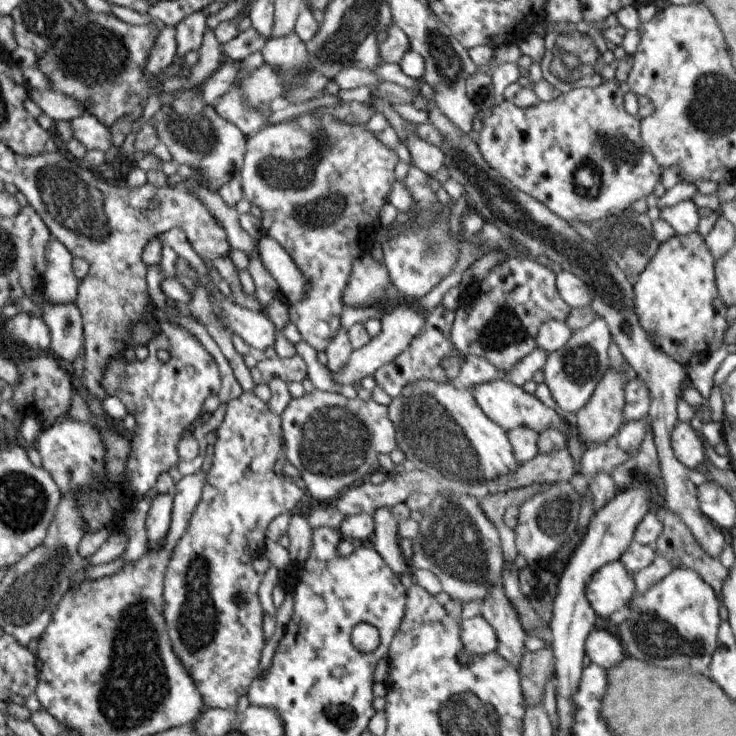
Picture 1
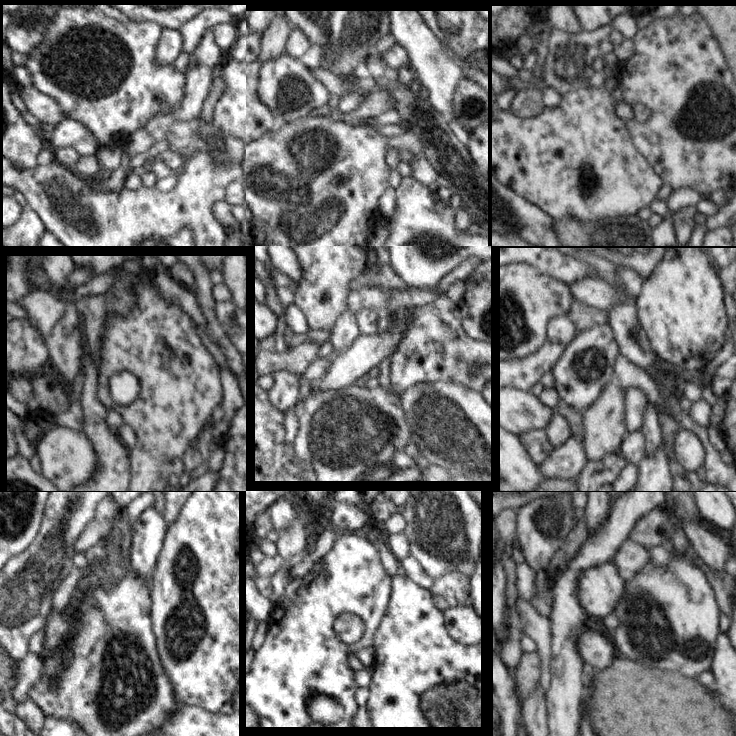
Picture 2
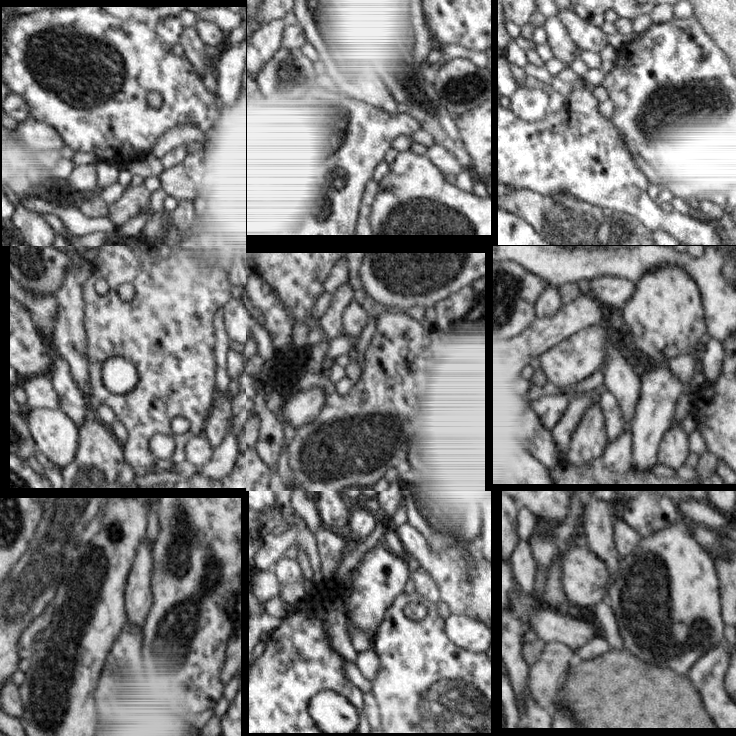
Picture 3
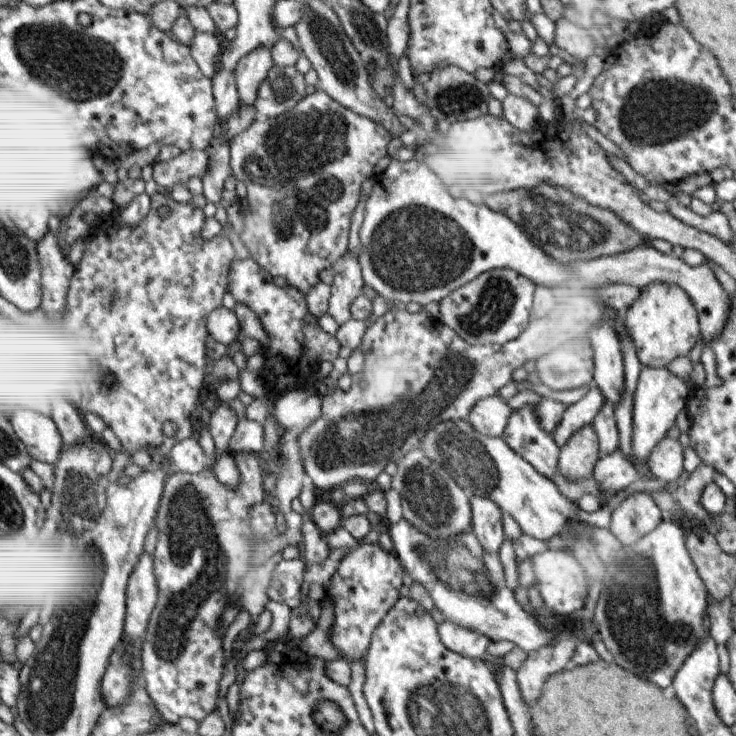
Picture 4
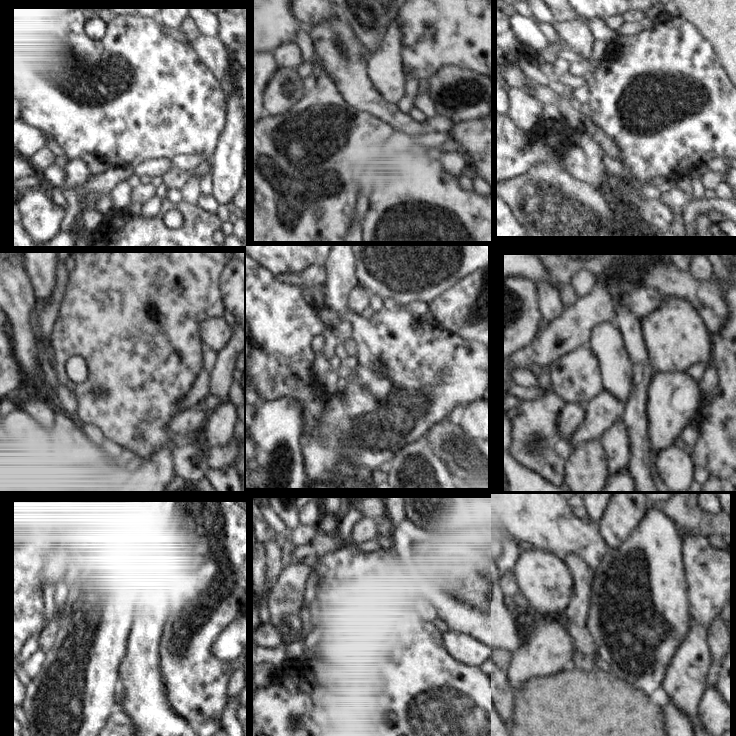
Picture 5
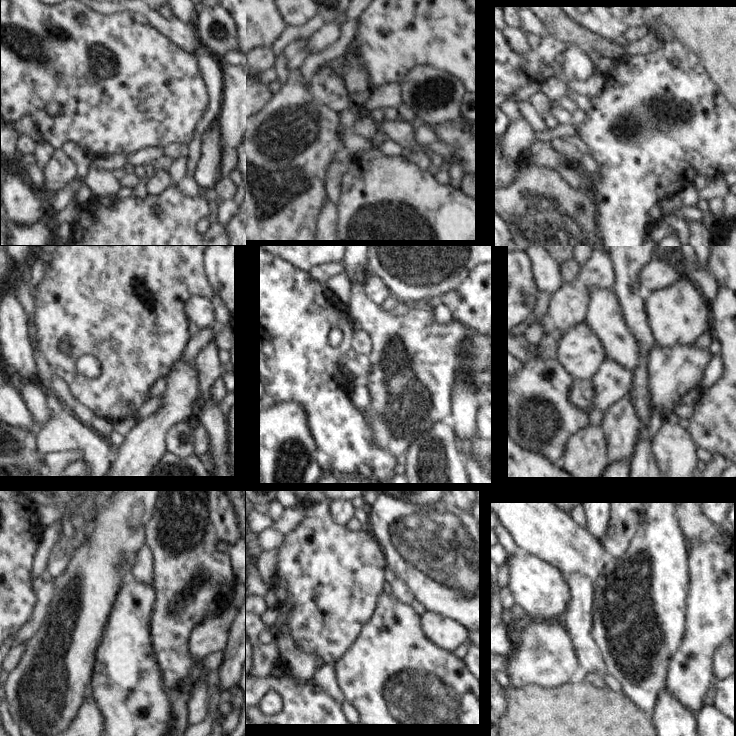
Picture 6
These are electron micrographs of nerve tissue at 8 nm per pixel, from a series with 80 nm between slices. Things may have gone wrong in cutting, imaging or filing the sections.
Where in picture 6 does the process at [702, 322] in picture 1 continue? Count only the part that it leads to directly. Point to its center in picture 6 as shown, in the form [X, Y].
[679, 315]

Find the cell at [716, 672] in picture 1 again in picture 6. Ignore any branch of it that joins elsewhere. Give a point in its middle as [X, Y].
[718, 733]

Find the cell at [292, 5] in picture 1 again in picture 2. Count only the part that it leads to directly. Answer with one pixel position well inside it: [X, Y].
[274, 39]

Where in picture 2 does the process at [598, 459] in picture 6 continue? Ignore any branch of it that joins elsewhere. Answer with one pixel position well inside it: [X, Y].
[604, 424]

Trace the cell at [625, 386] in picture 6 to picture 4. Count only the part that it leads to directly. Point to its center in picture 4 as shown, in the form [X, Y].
[582, 414]

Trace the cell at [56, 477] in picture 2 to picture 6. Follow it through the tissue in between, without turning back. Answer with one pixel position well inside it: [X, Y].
[6, 403]

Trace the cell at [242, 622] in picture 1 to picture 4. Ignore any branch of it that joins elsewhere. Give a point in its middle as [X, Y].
[205, 545]

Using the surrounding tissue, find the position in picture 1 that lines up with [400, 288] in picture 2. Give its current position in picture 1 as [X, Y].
[391, 298]

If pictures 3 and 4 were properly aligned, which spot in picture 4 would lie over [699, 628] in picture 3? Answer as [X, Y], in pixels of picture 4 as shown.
[689, 637]

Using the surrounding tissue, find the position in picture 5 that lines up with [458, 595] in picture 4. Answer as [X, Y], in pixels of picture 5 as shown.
[465, 602]

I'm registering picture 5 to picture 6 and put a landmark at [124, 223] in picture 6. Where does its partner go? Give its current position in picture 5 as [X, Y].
[138, 231]

